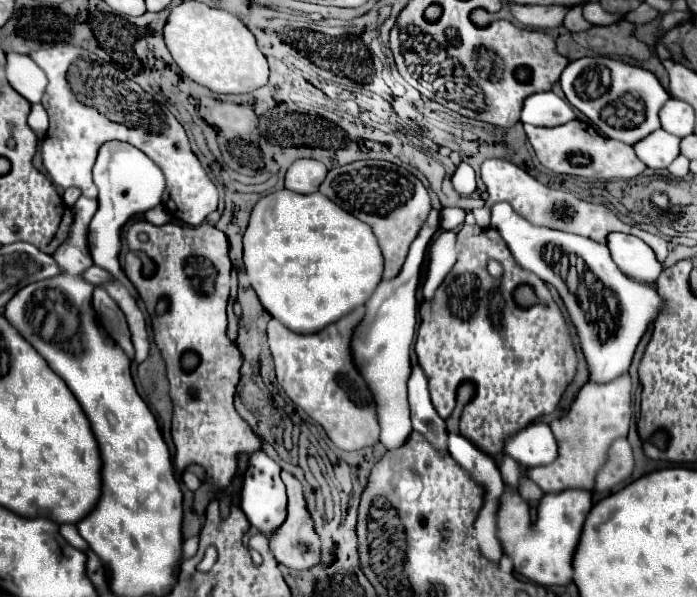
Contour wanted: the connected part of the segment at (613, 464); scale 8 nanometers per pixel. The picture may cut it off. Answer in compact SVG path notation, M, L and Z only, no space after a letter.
M615 439L609 449L609 459L597 475L597 491L611 491L615 485L623 483L633 471L633 453L627 439Z

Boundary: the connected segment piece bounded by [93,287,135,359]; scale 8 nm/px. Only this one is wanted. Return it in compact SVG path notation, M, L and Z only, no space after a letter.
M95 287L95 293L93 293L93 307L97 311L97 317L103 325L103 329L119 343L119 347L127 353L129 359L135 359L135 349L131 345L131 335L129 335L129 329L127 329L127 321L123 317L123 311L115 305L115 301L103 293L105 289L99 289Z

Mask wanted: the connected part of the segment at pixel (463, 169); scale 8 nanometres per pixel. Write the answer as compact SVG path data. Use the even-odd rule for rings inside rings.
M461 163L451 177L453 187L459 194L471 194L477 189L475 171L469 163Z

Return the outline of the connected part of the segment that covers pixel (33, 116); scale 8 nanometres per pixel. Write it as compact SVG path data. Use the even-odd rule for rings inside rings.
M33 105L31 107L31 113L29 113L29 127L33 129L33 133L43 139L45 137L45 131L47 131L47 113L43 109L43 105Z

